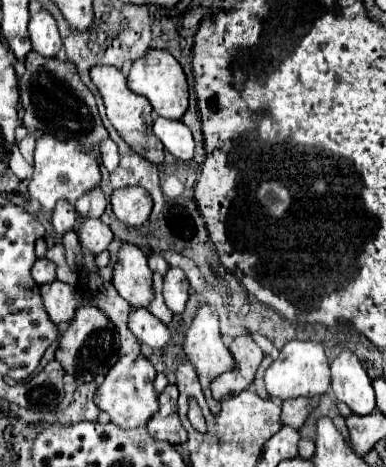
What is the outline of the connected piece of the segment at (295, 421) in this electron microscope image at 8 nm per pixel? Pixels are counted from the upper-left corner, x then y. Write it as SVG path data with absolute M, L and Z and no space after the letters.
M297 397L297 399L289 399L289 401L283 401L283 409L281 409L281 423L283 425L289 425L293 429L299 429L307 415L311 413L311 399L307 397Z

